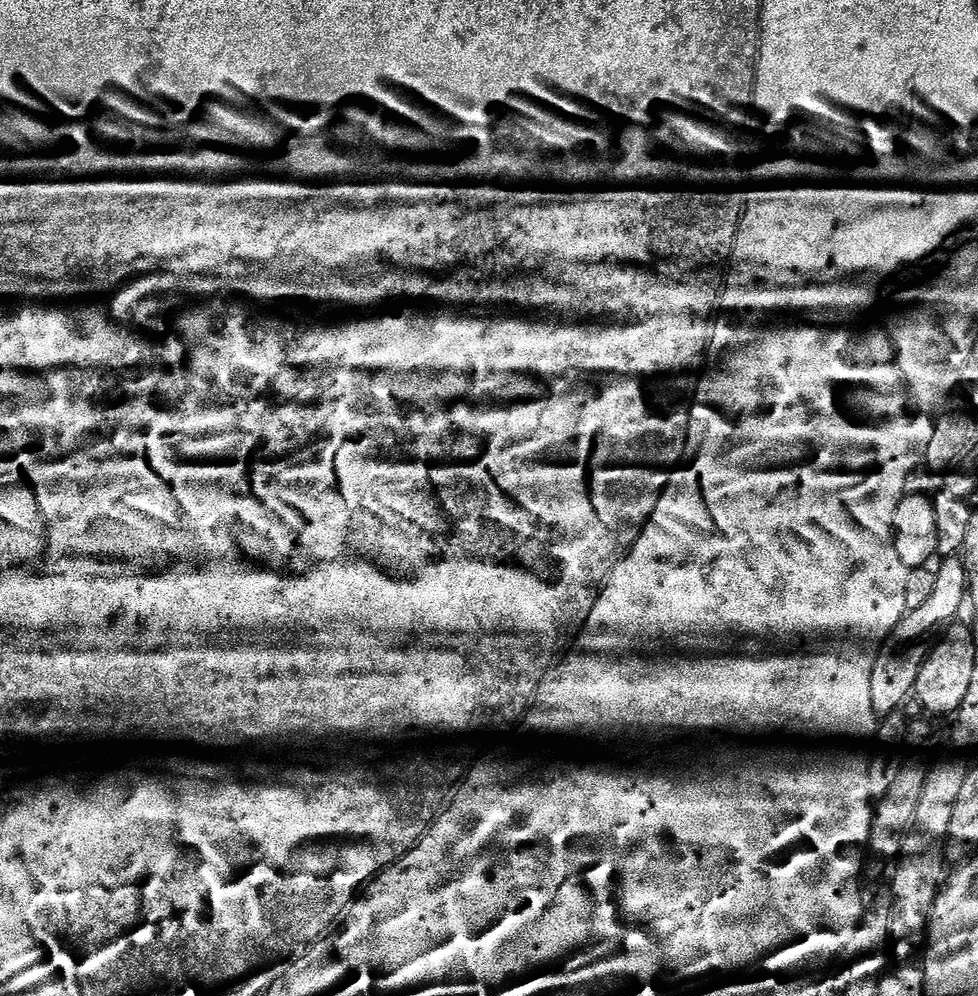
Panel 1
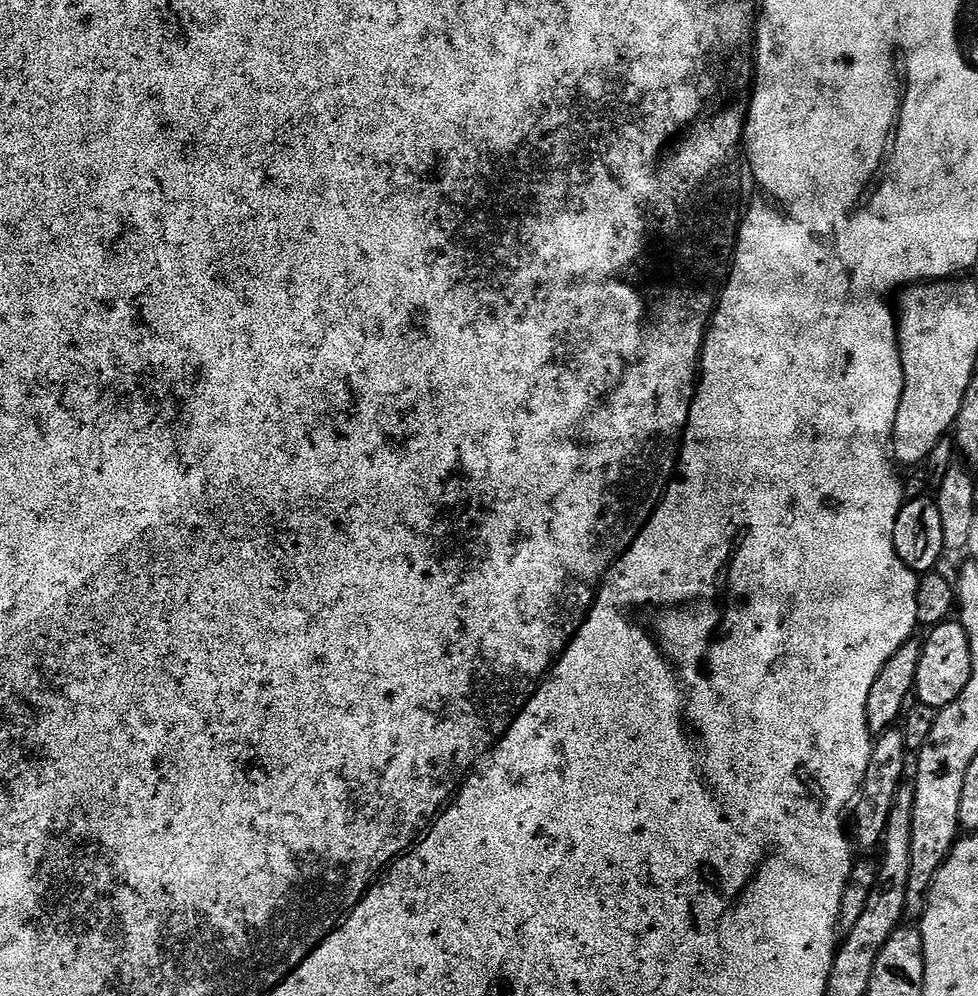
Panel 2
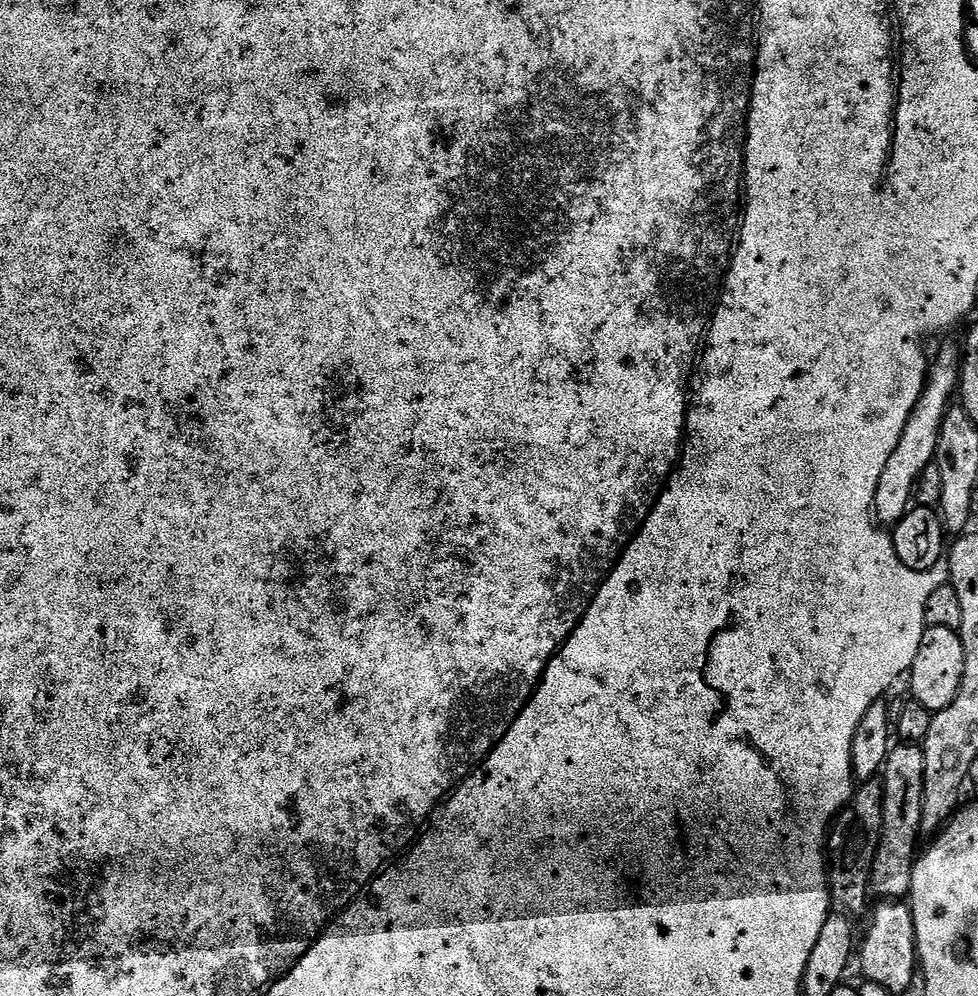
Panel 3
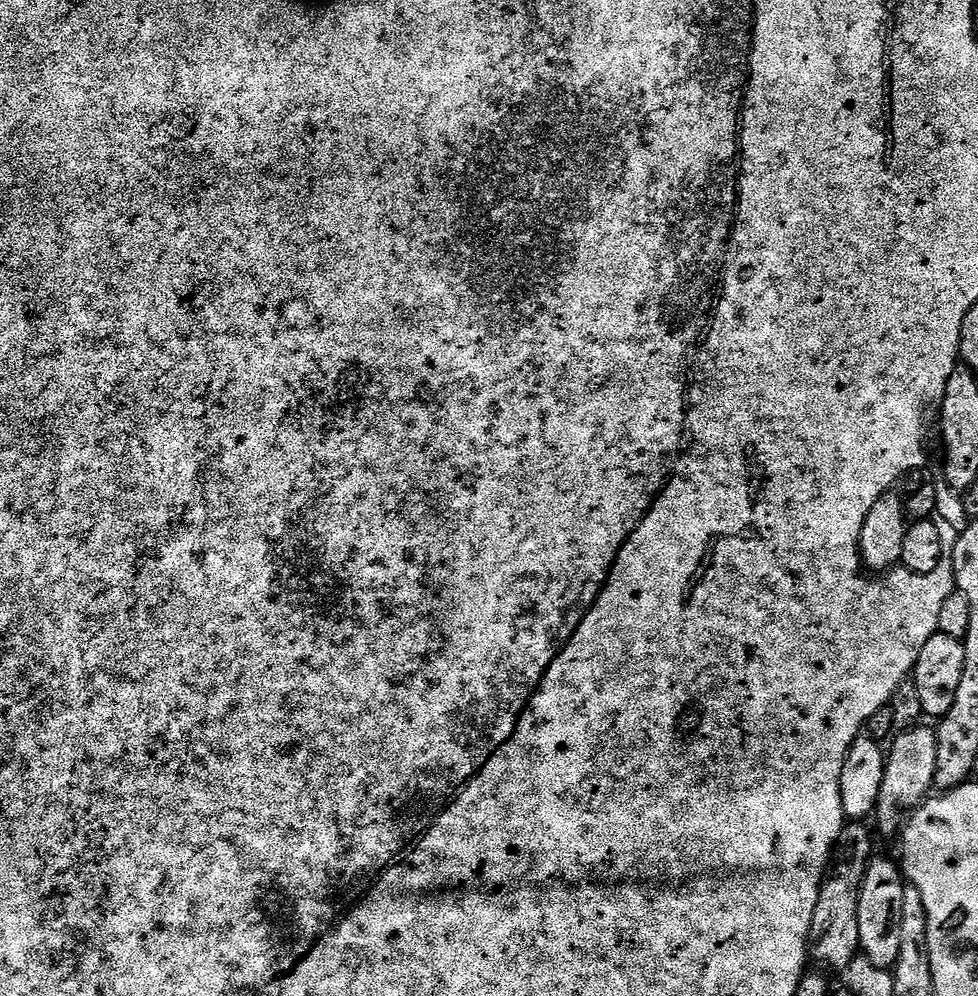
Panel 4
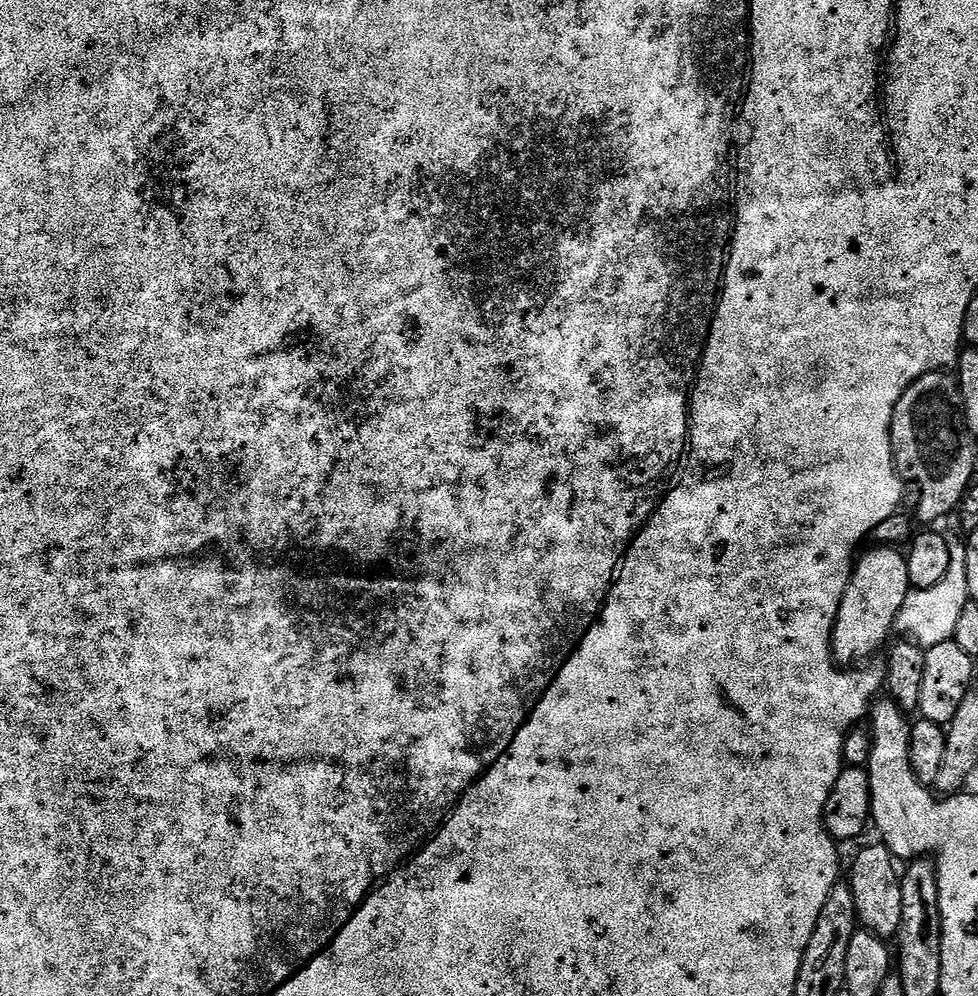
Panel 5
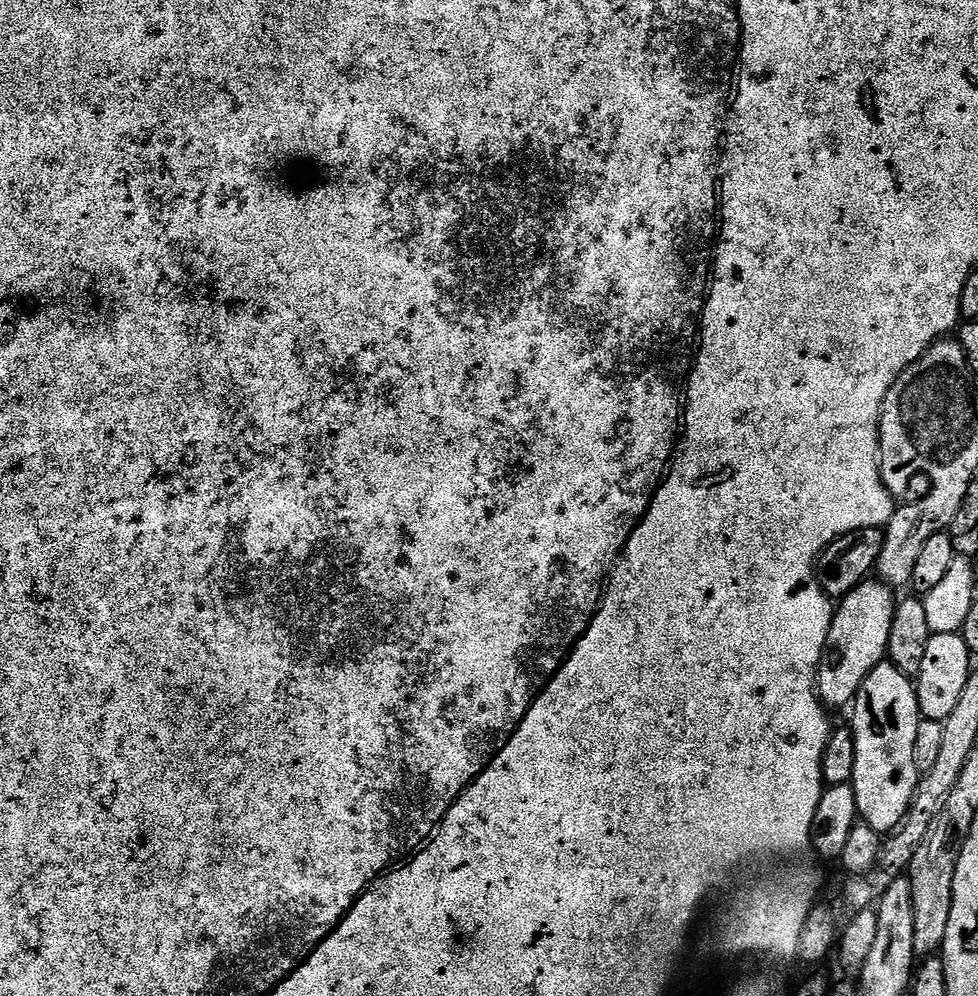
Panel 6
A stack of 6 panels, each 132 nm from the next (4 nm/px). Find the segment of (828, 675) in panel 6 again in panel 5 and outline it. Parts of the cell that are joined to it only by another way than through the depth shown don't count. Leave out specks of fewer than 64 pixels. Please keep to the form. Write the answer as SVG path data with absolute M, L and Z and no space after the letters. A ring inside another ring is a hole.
M872 546L862 556L855 561L832 627L832 659L840 666L859 665L889 643L888 635L893 635L896 618L912 588L908 558L899 547Z

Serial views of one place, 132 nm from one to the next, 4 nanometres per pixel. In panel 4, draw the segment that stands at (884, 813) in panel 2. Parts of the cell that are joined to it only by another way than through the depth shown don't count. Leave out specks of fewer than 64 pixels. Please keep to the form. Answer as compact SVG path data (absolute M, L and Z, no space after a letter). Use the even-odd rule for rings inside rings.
M864 822L845 823L840 837L832 848L830 867L825 875L824 884L818 894L818 906L814 906L814 922L808 935L810 956L825 969L846 970L850 962L860 952L860 931L858 930L858 898L862 890L864 875L869 860L873 859L873 829Z

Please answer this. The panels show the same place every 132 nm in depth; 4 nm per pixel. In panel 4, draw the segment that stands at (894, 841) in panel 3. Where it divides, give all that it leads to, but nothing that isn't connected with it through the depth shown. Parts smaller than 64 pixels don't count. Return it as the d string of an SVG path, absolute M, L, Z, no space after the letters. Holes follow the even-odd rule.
M919 726L906 729L905 732L897 731L891 737L891 744L892 749L889 747L886 752L888 765L882 778L882 794L874 813L874 821L876 820L877 824L875 827L880 827L888 836L894 835L895 832L897 835L909 813L924 803L933 791L938 770L938 738L935 727Z

